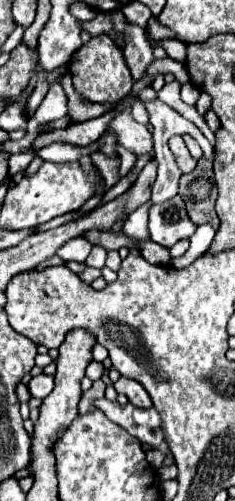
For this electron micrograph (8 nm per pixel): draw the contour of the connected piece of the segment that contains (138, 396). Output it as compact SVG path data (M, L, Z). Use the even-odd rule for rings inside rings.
M121 376L113 386L119 394L125 394L133 406L137 406L137 408L151 408L153 406L149 394L145 392L145 388L137 380Z

